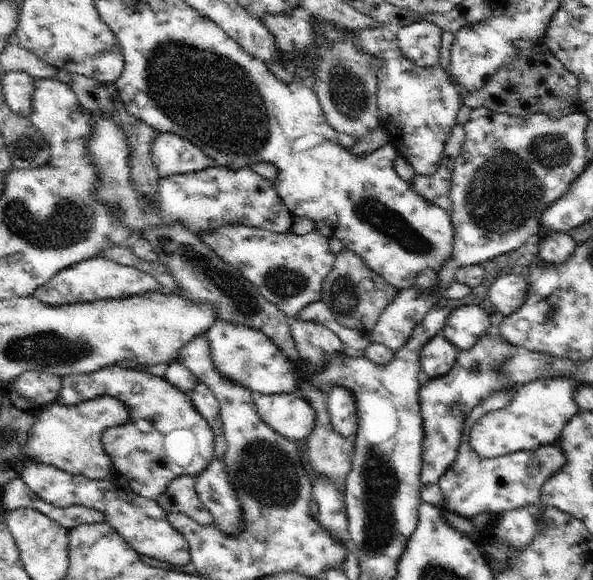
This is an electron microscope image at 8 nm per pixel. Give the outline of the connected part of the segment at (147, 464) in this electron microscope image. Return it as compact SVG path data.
M116 365L101 368L87 375L68 375L62 378L58 402L66 406L78 406L101 396L114 397L128 409L129 421L125 425L109 428L103 432L101 443L109 456L116 473L128 480L130 488L148 500L157 501L169 484L179 476L197 479L216 459L214 434L210 425L195 411L190 396L182 394L165 378L153 376L148 371L136 368L122 368Z

